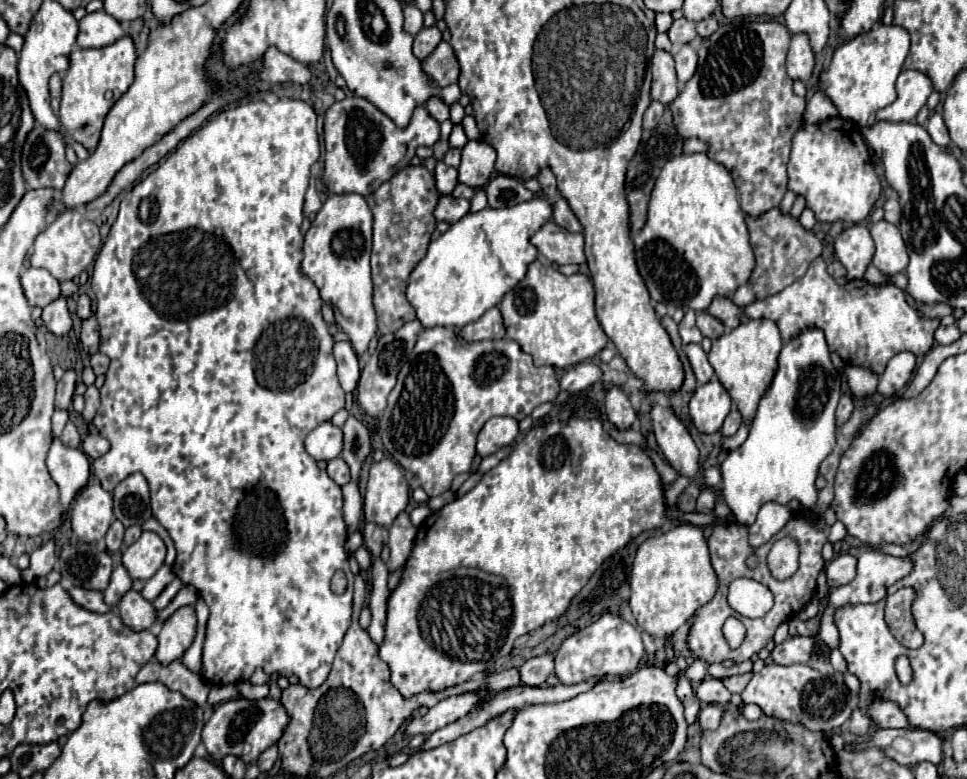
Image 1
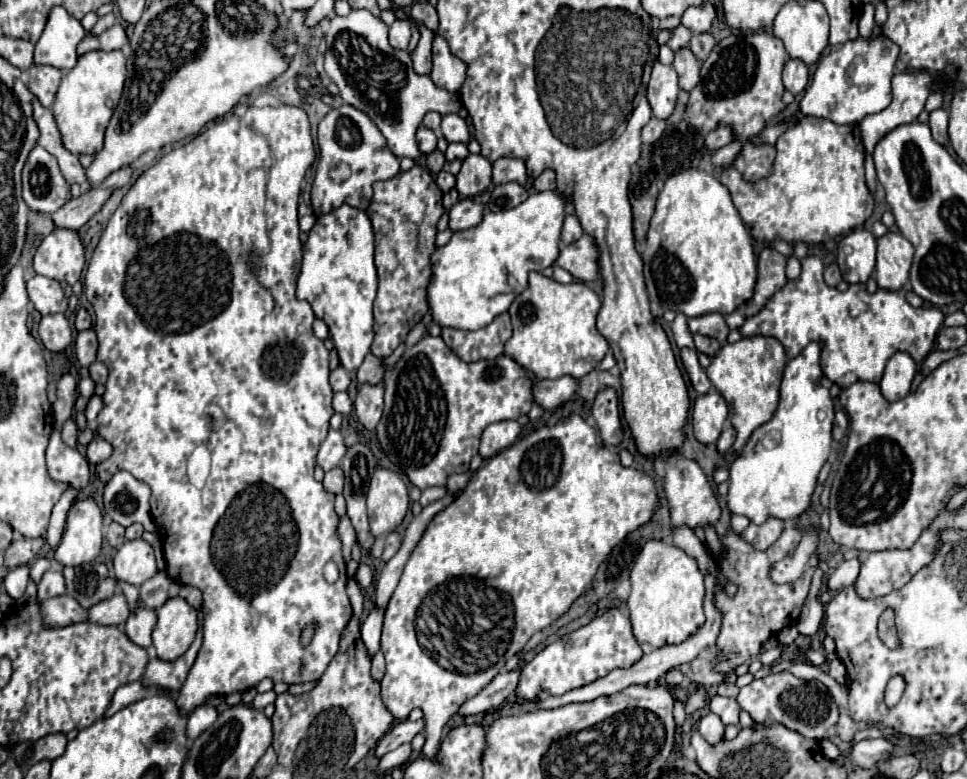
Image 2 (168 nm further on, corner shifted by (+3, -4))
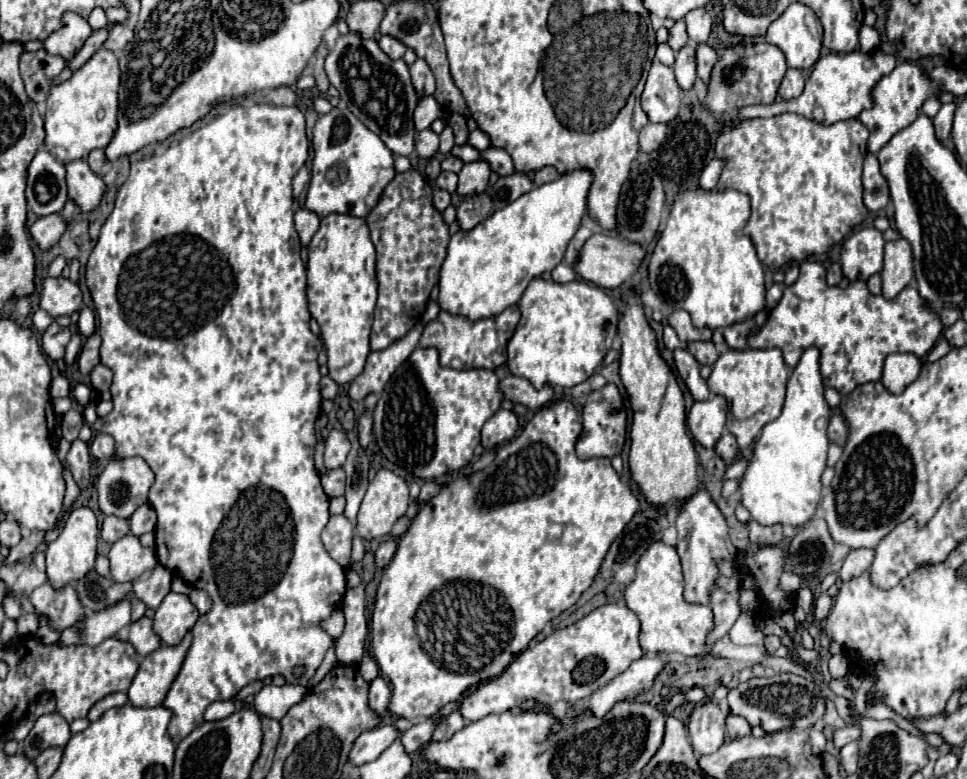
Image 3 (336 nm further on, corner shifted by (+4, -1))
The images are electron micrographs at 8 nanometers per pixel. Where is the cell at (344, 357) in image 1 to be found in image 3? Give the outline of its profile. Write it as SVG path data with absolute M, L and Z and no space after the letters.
M322 376L320 380L320 394L324 400L334 400L338 394L338 384L330 376Z

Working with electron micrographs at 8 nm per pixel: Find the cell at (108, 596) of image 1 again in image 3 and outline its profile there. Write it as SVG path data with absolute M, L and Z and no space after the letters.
M122 600L104 612L96 612L94 616L86 616L78 626L64 630L58 638L60 646L70 644L88 644L96 646L106 638L112 638L120 628L130 624L130 600Z

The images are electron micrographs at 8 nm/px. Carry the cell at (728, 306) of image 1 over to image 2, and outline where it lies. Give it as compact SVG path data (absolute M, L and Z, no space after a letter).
M707 313L701 317L693 317L693 319L689 319L689 329L691 329L691 333L715 337L719 343L725 343L727 335L729 335L729 327L721 313Z

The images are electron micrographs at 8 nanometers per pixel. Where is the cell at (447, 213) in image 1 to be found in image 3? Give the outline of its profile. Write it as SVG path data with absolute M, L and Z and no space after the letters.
M476 194L470 198L464 198L458 206L458 224L462 230L472 230L474 226L482 224L486 218L494 214L494 204L488 194Z

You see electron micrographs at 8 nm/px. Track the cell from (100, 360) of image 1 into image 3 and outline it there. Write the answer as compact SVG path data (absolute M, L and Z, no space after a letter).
M98 364L98 366L92 370L92 374L90 374L90 382L92 382L92 386L94 386L98 392L108 392L108 388L110 388L110 384L112 384L112 370L106 368L106 366L102 366L102 364Z

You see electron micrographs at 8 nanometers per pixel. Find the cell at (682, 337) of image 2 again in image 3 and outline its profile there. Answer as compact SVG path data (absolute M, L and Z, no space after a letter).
M664 326L664 346L666 346L668 350L676 350L676 348L686 348L686 344L678 340L676 332L674 332L674 330L670 328L670 326Z

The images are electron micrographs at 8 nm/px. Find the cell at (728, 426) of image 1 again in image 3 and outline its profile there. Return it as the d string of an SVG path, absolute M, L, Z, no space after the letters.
M730 432L722 434L722 438L720 438L718 444L716 444L716 452L718 452L718 456L720 456L722 460L732 462L732 460L738 456L738 444L736 444L736 438L734 438Z

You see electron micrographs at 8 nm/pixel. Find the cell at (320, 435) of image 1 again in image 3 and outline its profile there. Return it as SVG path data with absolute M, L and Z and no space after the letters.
M330 430L330 436L326 438L326 450L324 450L324 466L328 470L340 468L346 462L346 456L350 452L350 440L344 432Z

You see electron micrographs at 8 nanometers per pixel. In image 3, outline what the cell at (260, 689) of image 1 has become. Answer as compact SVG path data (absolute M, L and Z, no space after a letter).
M270 684L256 694L254 708L260 716L282 720L286 712L306 696L306 692L308 688L300 684L284 684L284 686Z

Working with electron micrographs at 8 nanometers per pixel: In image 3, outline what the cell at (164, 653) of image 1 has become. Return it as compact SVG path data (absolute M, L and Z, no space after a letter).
M170 592L162 600L160 608L156 610L154 632L168 646L180 644L180 640L184 638L184 634L196 624L198 616L200 614L198 614L196 606L190 602L190 598L186 594Z

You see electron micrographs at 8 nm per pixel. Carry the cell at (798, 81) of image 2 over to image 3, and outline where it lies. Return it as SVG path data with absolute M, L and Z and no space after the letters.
M788 68L782 84L780 84L780 90L778 94L784 98L784 100L792 100L792 98L798 98L804 90L804 84L806 84L806 78L804 78L804 72L802 70L792 70Z

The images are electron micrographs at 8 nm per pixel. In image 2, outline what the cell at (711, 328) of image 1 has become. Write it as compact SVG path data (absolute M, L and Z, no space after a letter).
M693 335L693 339L695 339L697 351L701 351L709 357L713 357L721 349L721 343L717 339L711 339L711 337L705 337L705 335Z

